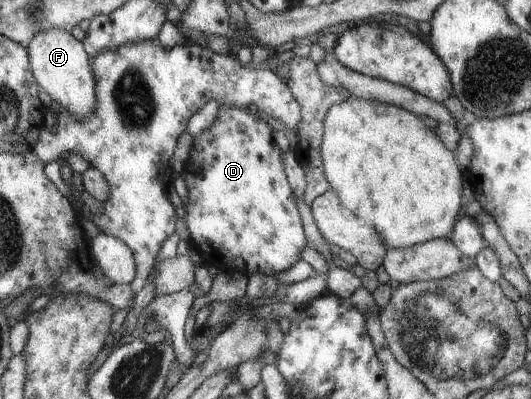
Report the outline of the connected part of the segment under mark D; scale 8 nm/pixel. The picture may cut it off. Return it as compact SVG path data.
M218 105L216 117L209 128L202 130L198 136L193 138L191 151L188 153L181 178L185 182L187 188L187 203L183 204L185 208L185 216L183 220L189 232L189 242L192 247L202 256L202 263L210 265L223 271L238 271L243 275L251 275L255 272L260 274L268 274L274 276L277 272L286 271L290 268L300 256L300 250L304 246L304 234L302 234L302 224L298 218L298 210L294 206L294 198L290 192L289 182L286 182L284 176L285 164L282 164L282 150L274 144L272 140L272 128L269 124L262 122L262 117L253 115L248 108L235 107L234 105Z

